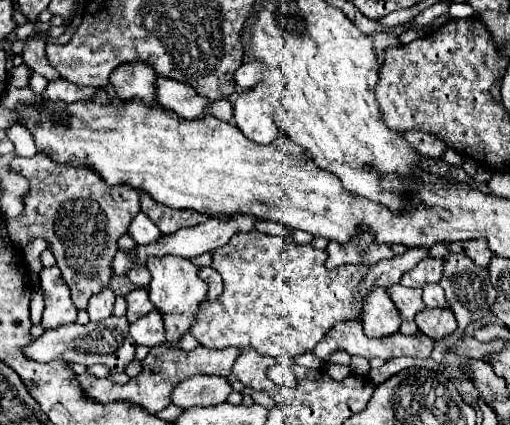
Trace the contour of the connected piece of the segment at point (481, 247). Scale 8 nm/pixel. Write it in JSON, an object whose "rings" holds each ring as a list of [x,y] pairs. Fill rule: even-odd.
{"rings":[[[477,239],[477,241],[457,241],[457,243],[451,243],[451,251],[453,253],[465,253],[479,267],[487,267],[489,261],[491,261],[491,257],[493,257],[493,253],[487,247],[487,241],[481,241],[481,239]]]}

